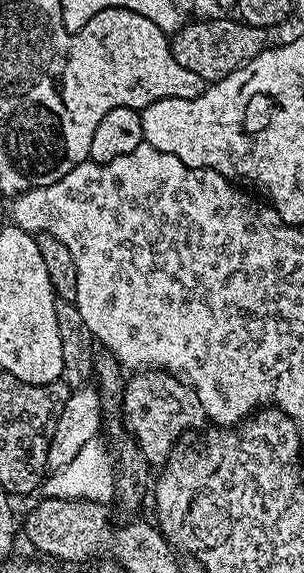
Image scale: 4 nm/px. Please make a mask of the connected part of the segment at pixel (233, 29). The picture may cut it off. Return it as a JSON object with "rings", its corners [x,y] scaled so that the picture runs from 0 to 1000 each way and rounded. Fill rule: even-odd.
{"rings":[[[773,28],[681,31],[671,38],[592,44],[579,59],[559,61],[559,70],[569,105],[622,119],[622,126],[648,126],[648,133],[661,133],[681,147],[750,136],[780,126],[780,119],[819,112],[819,105],[832,105],[885,80],[885,59],[868,47],[836,45]]]}

